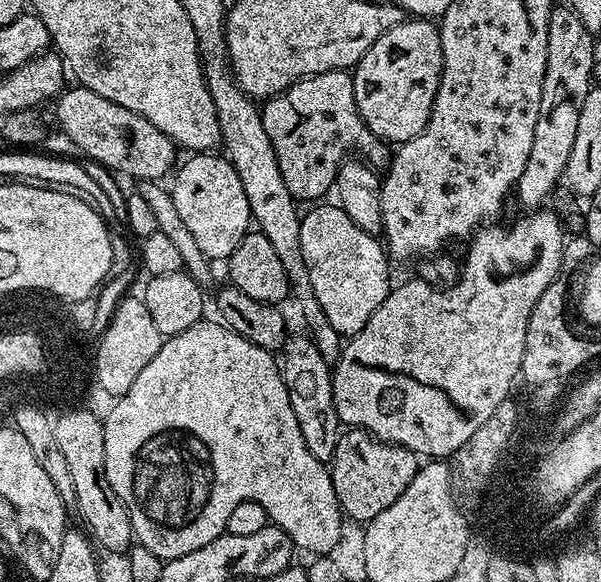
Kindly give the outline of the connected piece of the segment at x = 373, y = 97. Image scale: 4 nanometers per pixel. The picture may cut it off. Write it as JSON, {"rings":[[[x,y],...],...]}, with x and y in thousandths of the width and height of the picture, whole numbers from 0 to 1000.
{"rings":[[[709,31],[671,33],[667,41],[636,55],[632,65],[619,72],[612,93],[599,100],[599,107],[586,124],[592,182],[612,223],[619,223],[619,230],[626,230],[631,241],[656,251],[671,247],[674,241],[692,237],[692,230],[705,223],[719,196],[719,175],[725,168],[725,155],[732,148],[735,132],[735,81],[729,48],[715,41],[720,40]]]}

